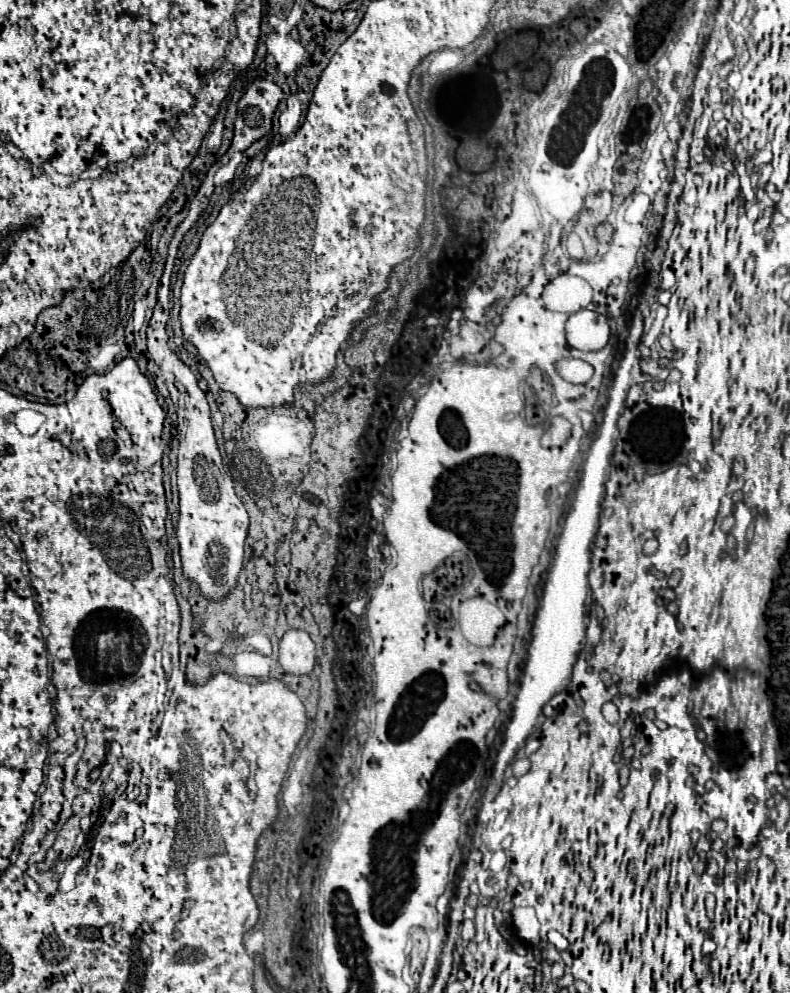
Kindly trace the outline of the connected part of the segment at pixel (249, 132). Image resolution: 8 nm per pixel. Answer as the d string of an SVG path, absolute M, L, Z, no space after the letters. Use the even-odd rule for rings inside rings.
M255 79L237 103L235 135L231 149L245 151L253 141L261 139L271 129L271 117L283 99L279 85L267 79Z

